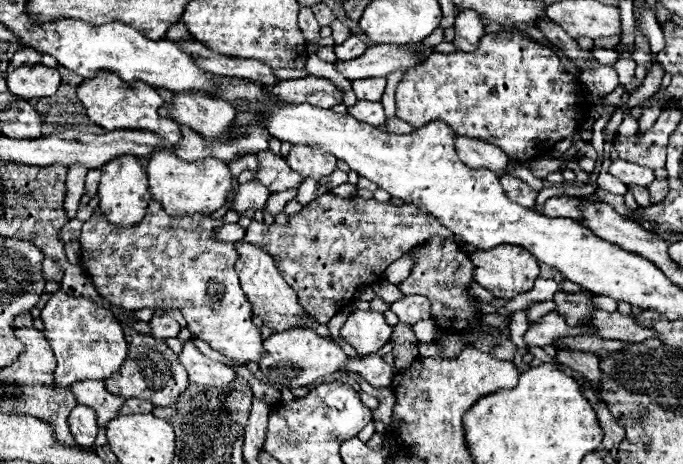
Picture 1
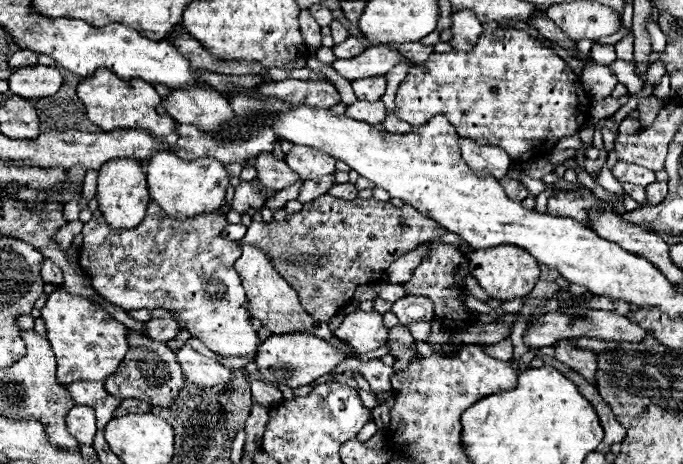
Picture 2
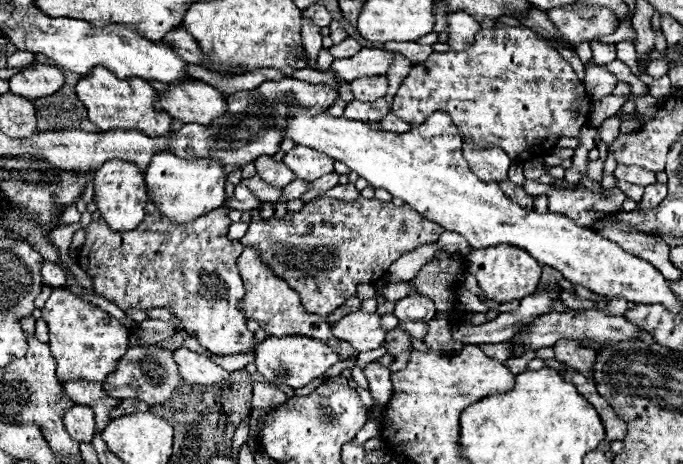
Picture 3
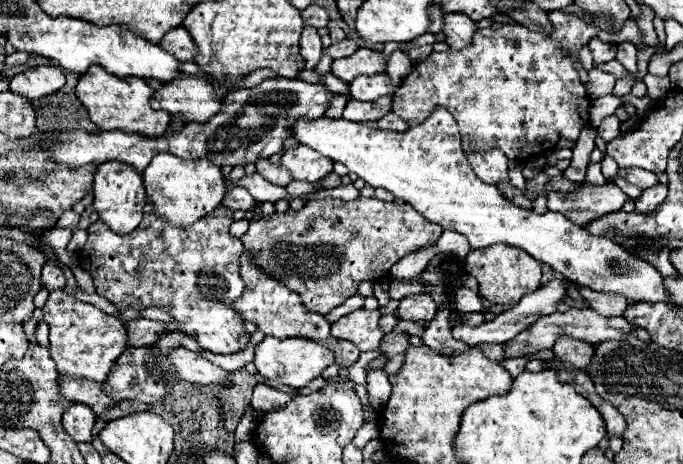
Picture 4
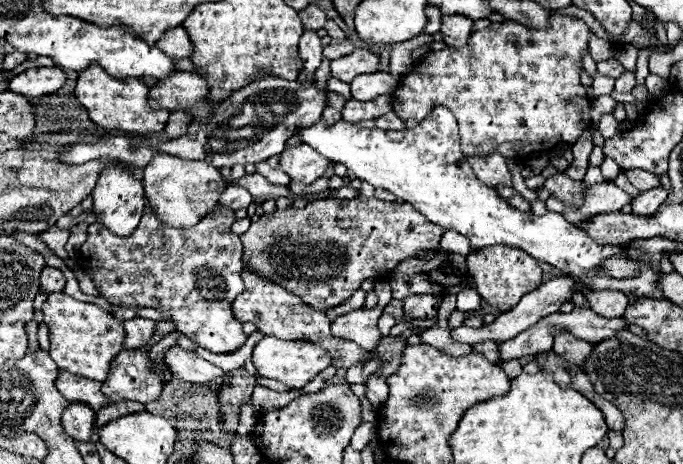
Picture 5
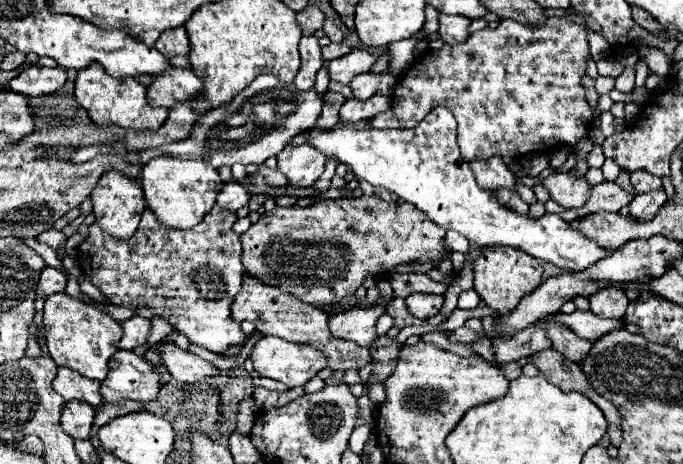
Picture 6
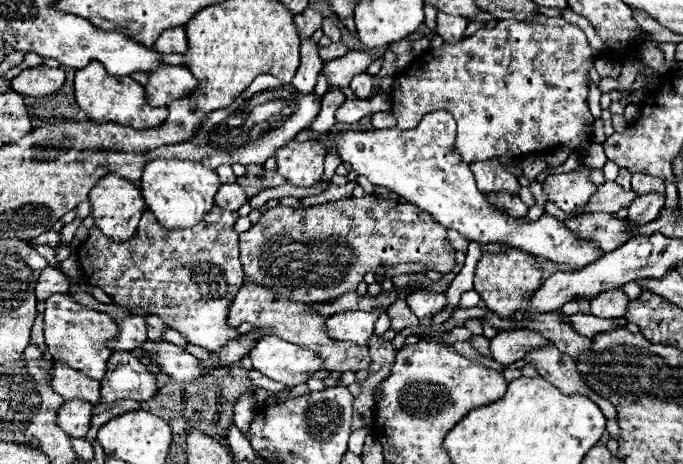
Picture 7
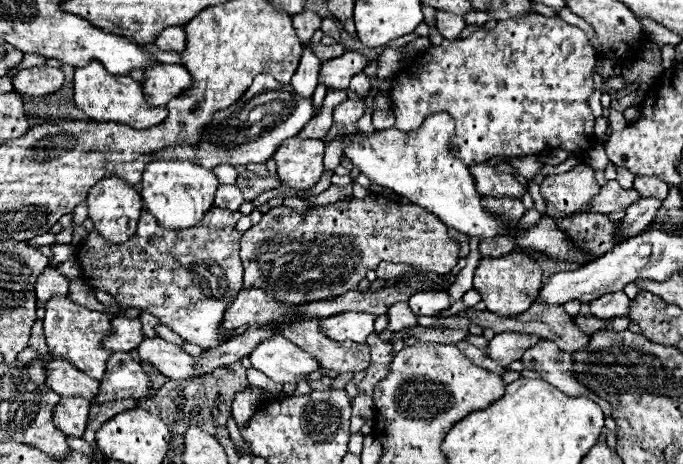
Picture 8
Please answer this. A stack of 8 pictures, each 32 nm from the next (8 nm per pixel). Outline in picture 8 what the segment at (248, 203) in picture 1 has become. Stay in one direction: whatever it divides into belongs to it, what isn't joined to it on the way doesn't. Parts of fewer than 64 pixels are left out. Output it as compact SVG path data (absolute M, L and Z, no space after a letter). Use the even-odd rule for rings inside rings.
M220 184L214 196L214 206L226 210L238 210L244 204L242 190L236 184Z

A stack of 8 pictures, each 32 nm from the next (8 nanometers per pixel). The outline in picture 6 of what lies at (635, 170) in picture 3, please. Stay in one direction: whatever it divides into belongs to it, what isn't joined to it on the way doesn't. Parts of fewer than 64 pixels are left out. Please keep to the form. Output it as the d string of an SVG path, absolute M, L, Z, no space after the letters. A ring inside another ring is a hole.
M632 172L632 174L630 174L630 182L632 182L632 186L634 186L634 190L636 190L638 194L652 192L652 190L656 190L656 188L662 190L662 178L652 176L652 174L648 174L648 172Z

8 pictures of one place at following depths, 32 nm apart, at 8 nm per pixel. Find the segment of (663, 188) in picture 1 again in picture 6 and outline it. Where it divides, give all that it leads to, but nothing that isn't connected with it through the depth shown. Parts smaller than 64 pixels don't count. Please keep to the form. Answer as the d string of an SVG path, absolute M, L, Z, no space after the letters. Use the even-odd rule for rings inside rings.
M654 190L648 194L638 194L630 202L630 216L636 216L636 220L650 220L658 208L662 208L666 202L666 192Z

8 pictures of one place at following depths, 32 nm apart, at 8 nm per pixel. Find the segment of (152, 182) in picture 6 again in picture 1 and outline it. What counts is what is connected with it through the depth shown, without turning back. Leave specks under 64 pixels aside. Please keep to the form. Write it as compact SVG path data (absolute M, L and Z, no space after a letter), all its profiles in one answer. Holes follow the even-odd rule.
M156 152L150 156L146 166L148 186L152 198L162 204L170 216L192 216L192 214L212 214L226 204L226 194L232 188L232 174L228 164L216 158L204 158L196 162L186 162L172 152Z

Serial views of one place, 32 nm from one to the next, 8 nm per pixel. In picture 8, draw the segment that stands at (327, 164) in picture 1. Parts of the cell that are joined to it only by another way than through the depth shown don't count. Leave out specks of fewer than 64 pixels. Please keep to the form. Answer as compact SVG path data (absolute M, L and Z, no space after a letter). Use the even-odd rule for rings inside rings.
M294 136L286 140L276 150L278 176L284 186L296 190L310 190L322 176L322 158L324 158L324 142L322 140L302 140Z

